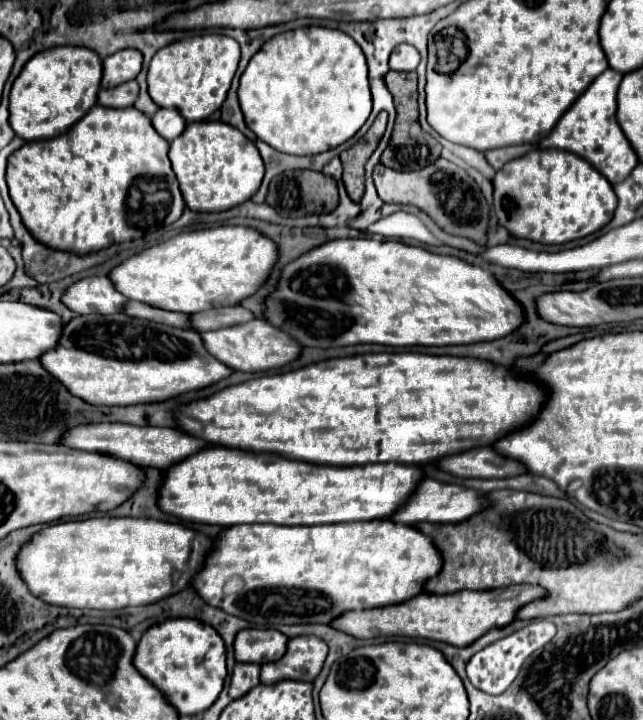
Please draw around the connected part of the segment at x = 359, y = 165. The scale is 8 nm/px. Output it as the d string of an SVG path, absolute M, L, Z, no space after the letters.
M380 112L366 134L366 140L360 140L358 144L354 144L352 148L348 148L340 154L340 160L344 166L342 180L344 180L348 196L354 202L360 202L360 198L364 194L364 164L370 158L370 154L376 150L382 134L386 130L386 118L388 116L384 112Z

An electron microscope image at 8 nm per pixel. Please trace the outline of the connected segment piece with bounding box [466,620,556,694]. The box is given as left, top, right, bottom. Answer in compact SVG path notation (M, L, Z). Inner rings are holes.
M536 620L530 626L518 630L514 634L510 634L510 636L506 636L506 638L494 642L494 644L490 644L490 646L486 646L478 654L474 654L470 658L470 662L468 662L468 666L466 666L470 682L478 690L482 690L486 694L502 694L514 682L514 678L518 676L524 660L532 652L536 652L538 648L546 646L554 638L554 634L556 634L556 626L552 622L548 622L548 620Z

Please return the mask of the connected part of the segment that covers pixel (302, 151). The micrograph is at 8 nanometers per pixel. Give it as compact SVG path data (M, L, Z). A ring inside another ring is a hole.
M308 26L270 38L248 62L238 88L246 126L278 152L314 156L350 140L372 112L362 48L344 32Z

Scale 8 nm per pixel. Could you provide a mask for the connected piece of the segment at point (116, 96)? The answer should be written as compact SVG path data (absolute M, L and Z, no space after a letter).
M124 82L120 86L108 88L108 90L100 90L98 92L98 104L100 106L108 106L108 108L128 108L134 106L138 98L138 82Z

